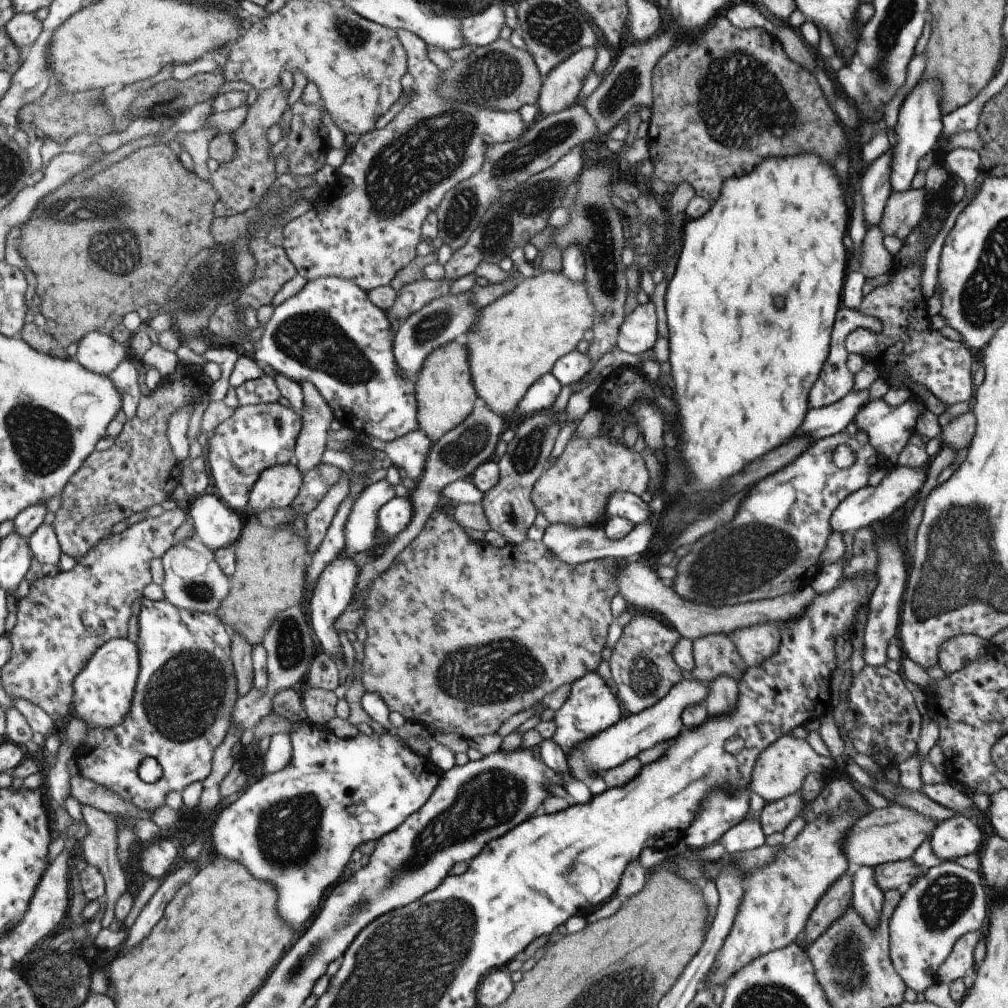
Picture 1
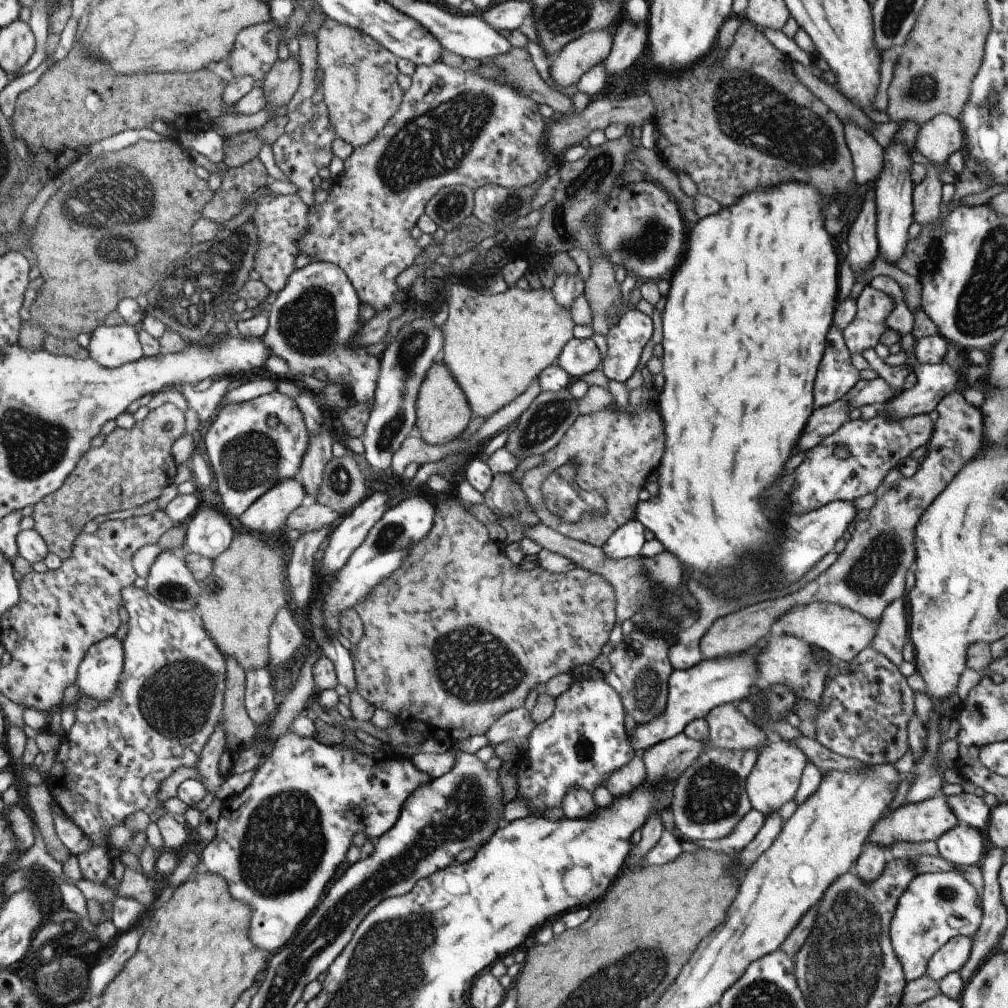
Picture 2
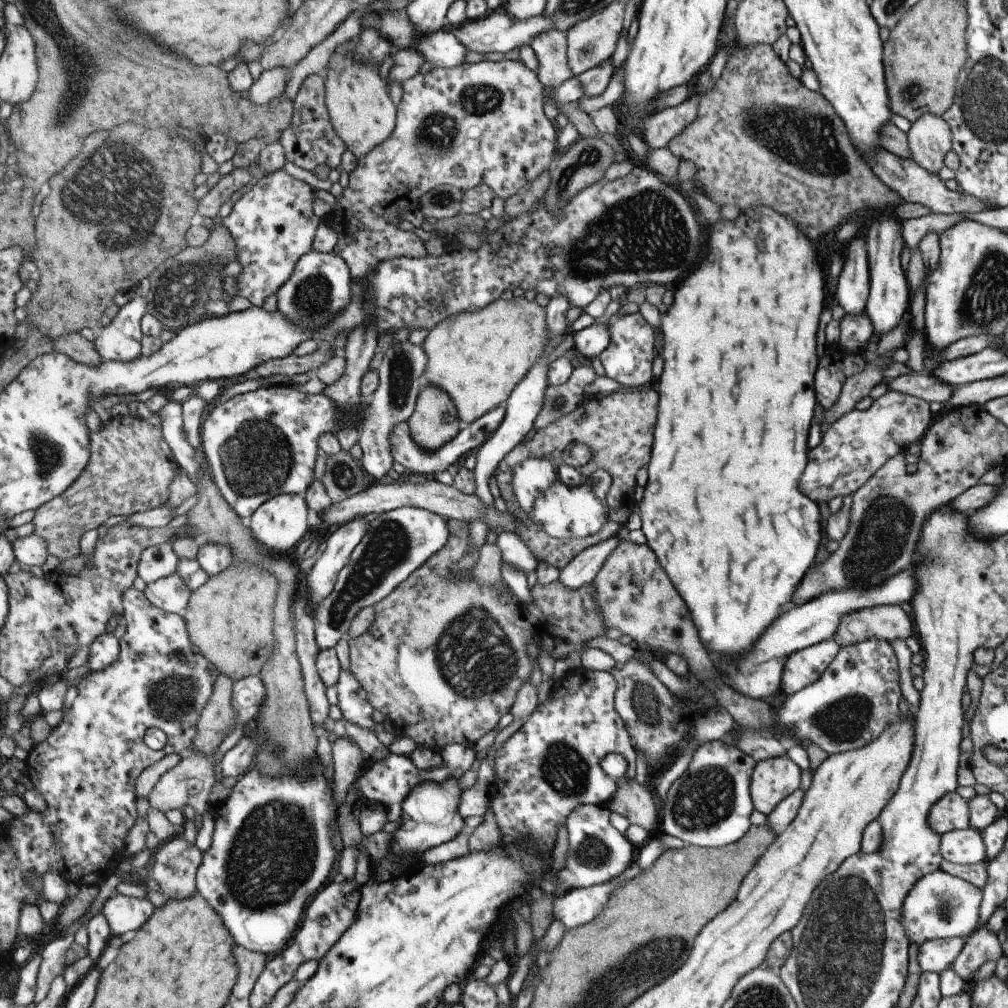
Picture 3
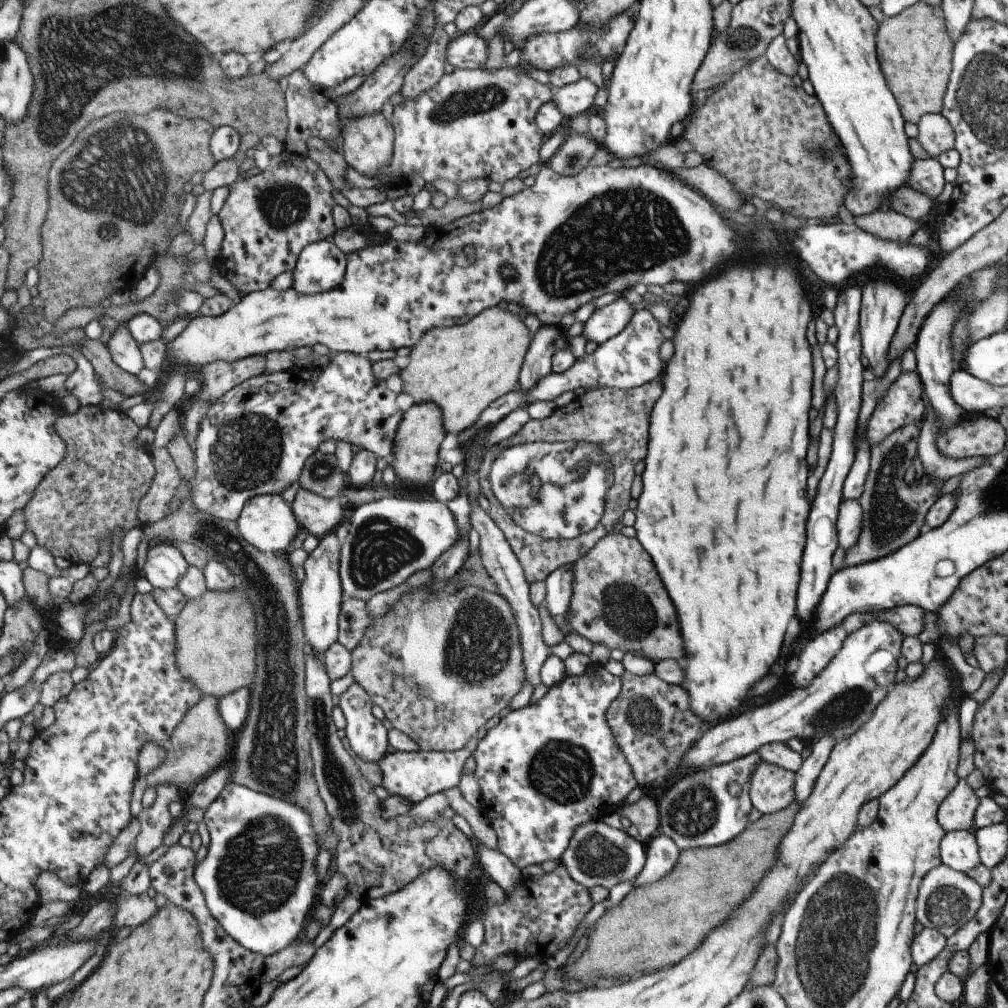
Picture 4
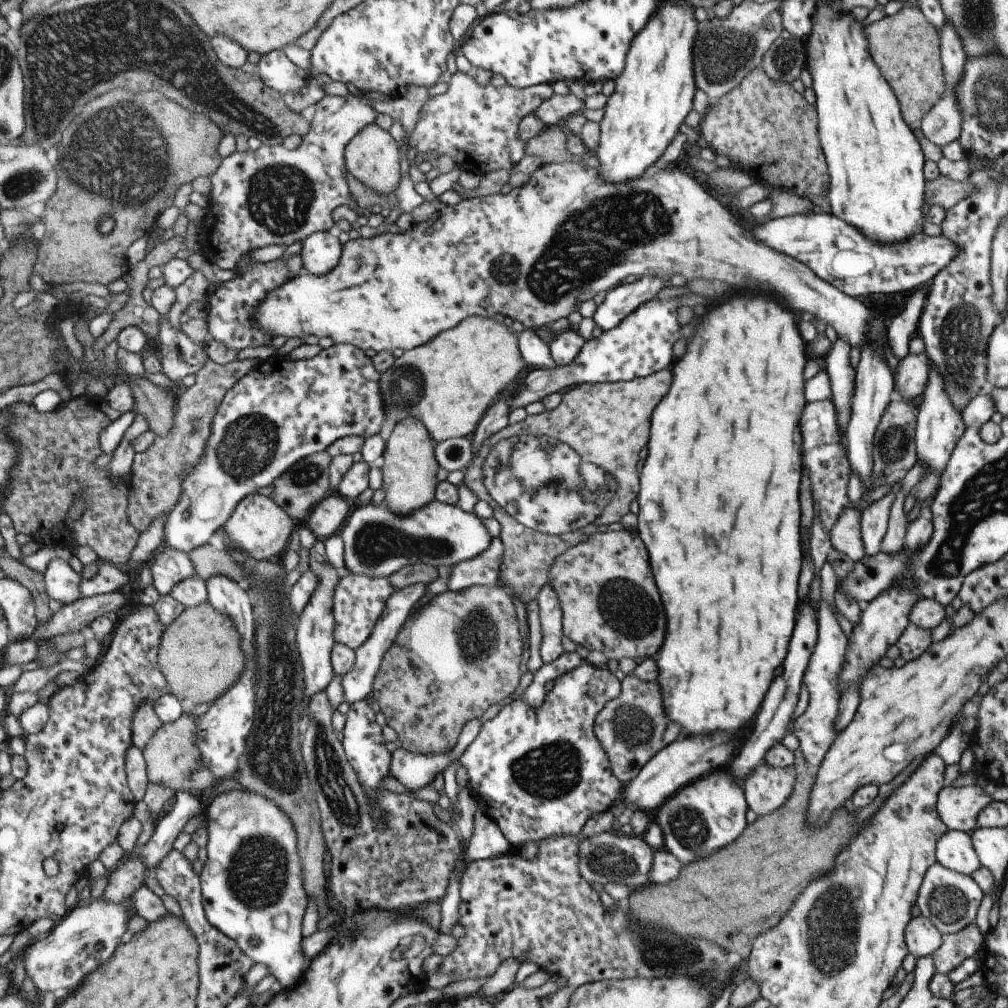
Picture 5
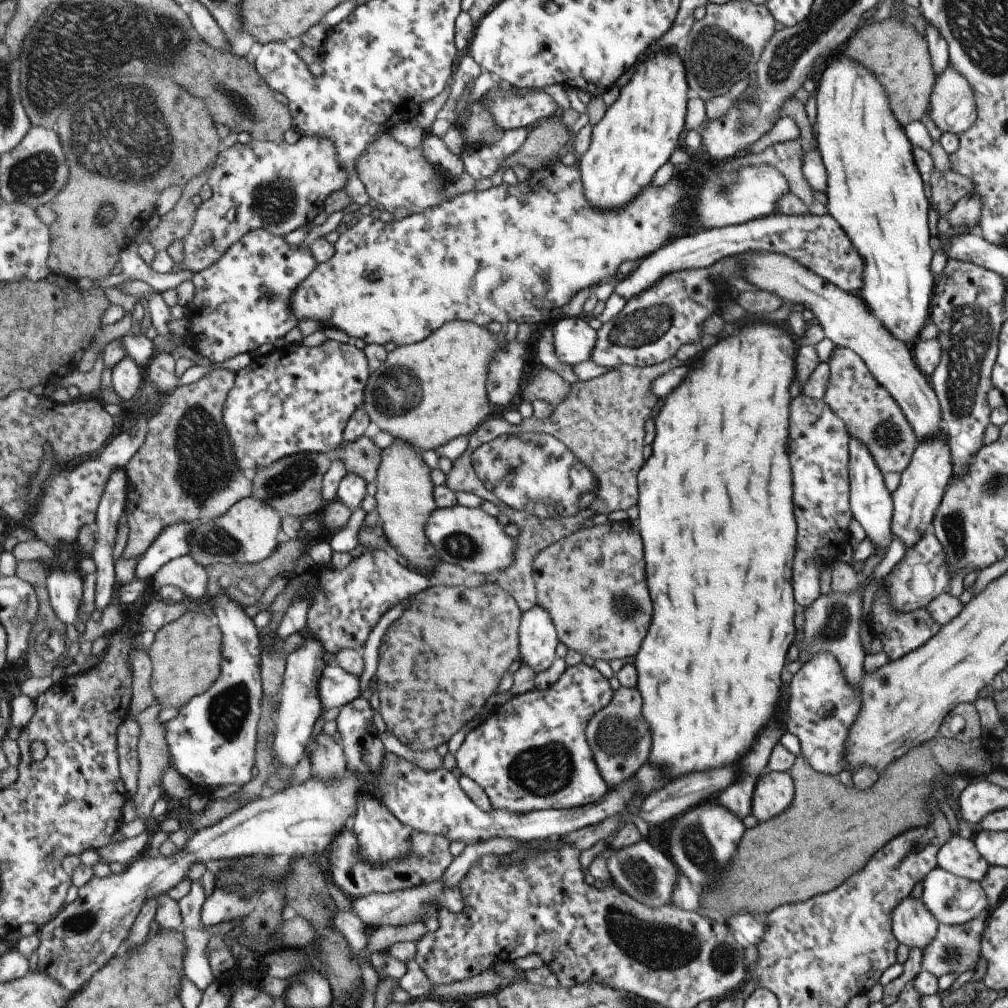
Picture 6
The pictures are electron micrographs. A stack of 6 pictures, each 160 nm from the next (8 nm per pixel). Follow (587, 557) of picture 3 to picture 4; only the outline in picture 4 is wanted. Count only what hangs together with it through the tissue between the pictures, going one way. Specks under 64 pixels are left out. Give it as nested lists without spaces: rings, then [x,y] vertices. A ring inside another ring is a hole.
[[[571,565],[557,567],[544,578],[544,602],[549,614],[559,616],[566,613],[572,595],[573,579]]]

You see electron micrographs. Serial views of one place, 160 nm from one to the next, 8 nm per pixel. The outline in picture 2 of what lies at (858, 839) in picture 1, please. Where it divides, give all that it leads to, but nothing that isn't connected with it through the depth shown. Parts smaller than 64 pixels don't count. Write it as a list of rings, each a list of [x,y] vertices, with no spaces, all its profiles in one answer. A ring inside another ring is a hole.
[[[944,795],[931,797],[916,803],[907,803],[898,806],[895,809],[883,811],[875,824],[871,827],[867,842],[876,845],[889,853],[889,846],[894,842],[927,842],[935,840],[941,836],[947,829],[953,828],[959,824],[955,815],[949,810]]]

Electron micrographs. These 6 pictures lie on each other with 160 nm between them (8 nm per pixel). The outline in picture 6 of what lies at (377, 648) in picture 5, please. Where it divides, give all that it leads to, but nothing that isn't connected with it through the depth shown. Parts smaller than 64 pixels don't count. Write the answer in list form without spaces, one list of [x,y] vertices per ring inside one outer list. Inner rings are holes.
[[[329,664],[319,680],[319,698],[323,710],[341,708],[359,697],[359,678]]]

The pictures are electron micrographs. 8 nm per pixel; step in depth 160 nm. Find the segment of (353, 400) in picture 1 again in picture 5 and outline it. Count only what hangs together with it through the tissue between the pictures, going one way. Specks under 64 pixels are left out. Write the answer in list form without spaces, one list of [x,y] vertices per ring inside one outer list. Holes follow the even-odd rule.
[[[318,232],[305,239],[300,250],[302,273],[328,275],[339,266],[342,254],[337,232]]]

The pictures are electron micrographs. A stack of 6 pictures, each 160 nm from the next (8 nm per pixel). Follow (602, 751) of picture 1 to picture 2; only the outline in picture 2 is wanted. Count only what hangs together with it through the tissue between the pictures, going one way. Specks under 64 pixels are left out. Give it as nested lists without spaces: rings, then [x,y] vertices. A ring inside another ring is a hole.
[[[735,656],[721,660],[701,659],[685,670],[673,669],[667,679],[666,706],[651,720],[636,724],[633,731],[626,732],[632,751],[637,754],[662,740],[679,734],[692,720],[701,719],[717,704],[735,702],[747,696],[749,686],[757,680],[757,670],[751,656]]]

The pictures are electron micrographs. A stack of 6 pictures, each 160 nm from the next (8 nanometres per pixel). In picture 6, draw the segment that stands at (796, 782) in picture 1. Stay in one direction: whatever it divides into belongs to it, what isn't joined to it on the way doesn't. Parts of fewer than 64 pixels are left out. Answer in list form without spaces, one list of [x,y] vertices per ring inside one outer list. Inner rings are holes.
[[[767,771],[757,778],[751,796],[751,815],[765,822],[787,810],[794,787],[788,772]]]

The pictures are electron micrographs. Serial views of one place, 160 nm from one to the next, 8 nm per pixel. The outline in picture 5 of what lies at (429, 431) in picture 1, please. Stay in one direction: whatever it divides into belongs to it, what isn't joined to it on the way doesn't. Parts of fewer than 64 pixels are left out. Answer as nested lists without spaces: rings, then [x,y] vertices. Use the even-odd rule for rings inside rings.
[[[406,416],[396,422],[391,434],[384,443],[381,464],[382,489],[384,504],[393,514],[406,515],[416,508],[425,506],[434,500],[434,490],[437,479],[435,473],[438,468],[434,457],[436,443],[429,436],[423,423],[415,417]]]

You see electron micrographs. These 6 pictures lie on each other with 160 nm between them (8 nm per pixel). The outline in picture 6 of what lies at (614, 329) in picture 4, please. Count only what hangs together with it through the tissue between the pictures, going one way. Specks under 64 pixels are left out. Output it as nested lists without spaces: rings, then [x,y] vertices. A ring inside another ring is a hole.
[[[775,213],[742,224],[709,230],[694,230],[675,238],[673,242],[667,242],[662,248],[657,248],[651,255],[644,257],[634,265],[625,277],[619,277],[613,282],[613,292],[605,300],[603,304],[605,308],[597,318],[602,324],[608,322],[619,313],[619,310],[623,309],[625,302],[631,296],[635,296],[641,290],[647,290],[651,284],[655,284],[661,276],[669,272],[707,268],[725,256],[737,255],[745,251],[783,254],[792,260],[797,260],[801,266],[809,268],[819,278],[823,278],[829,284],[847,293],[853,294],[859,291],[863,284],[861,282],[863,262],[859,254],[855,252],[855,248],[851,246],[845,232],[828,213],[822,216]]]

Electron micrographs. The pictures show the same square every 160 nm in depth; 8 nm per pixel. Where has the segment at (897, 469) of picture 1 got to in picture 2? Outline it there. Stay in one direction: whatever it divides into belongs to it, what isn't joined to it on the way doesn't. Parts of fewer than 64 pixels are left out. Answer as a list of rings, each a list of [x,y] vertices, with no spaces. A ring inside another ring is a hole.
[[[785,182],[777,184],[771,188],[751,189],[747,194],[739,196],[729,208],[721,208],[713,216],[705,216],[701,220],[694,222],[687,234],[687,248],[683,254],[683,262],[677,266],[665,305],[661,313],[662,316],[662,350],[661,362],[663,362],[663,390],[659,396],[659,414],[663,418],[665,426],[665,450],[663,458],[659,464],[659,492],[657,496],[650,496],[644,501],[637,501],[634,506],[634,518],[637,519],[643,528],[647,528],[654,538],[657,539],[667,552],[671,552],[693,576],[697,576],[707,588],[711,588],[713,594],[723,594],[723,596],[743,596],[751,592],[751,588],[741,588],[741,586],[731,586],[727,578],[717,578],[719,574],[725,574],[723,568],[731,568],[735,564],[735,558],[739,558],[743,552],[749,550],[763,550],[773,556],[775,564],[781,566],[781,584],[775,584],[773,588],[789,586],[795,580],[807,572],[811,566],[815,566],[820,558],[828,552],[835,550],[835,544],[841,539],[841,534],[849,524],[855,524],[857,519],[855,514],[859,509],[854,507],[851,501],[831,501],[825,506],[814,511],[799,514],[797,516],[785,516],[785,538],[779,544],[779,550],[773,536],[775,528],[769,524],[767,516],[763,514],[759,506],[759,492],[767,488],[767,484],[773,482],[773,476],[777,470],[781,470],[783,462],[795,448],[795,440],[799,438],[799,432],[803,430],[805,422],[808,421],[811,411],[815,408],[811,386],[818,370],[819,361],[822,359],[824,348],[826,347],[827,328],[831,326],[831,314],[833,314],[833,304],[837,296],[837,256],[831,246],[831,236],[823,228],[823,214],[821,214],[821,196],[819,192],[809,186],[809,184],[797,184],[797,182]]]

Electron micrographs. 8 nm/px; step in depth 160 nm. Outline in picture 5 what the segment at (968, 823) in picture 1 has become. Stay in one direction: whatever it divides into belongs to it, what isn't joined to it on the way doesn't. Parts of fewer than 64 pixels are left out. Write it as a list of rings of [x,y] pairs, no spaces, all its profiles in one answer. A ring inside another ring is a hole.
[[[963,831],[945,832],[937,839],[934,855],[941,866],[964,875],[970,875],[980,867],[970,835]]]

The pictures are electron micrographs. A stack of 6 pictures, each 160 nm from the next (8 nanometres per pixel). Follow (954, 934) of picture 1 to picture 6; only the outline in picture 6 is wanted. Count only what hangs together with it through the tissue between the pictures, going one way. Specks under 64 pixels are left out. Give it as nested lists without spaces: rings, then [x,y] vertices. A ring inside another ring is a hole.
[[[936,867],[923,878],[923,892],[920,900],[938,924],[961,925],[973,920],[975,916],[981,916],[981,912],[989,913],[990,905],[983,892],[979,882],[955,877]]]

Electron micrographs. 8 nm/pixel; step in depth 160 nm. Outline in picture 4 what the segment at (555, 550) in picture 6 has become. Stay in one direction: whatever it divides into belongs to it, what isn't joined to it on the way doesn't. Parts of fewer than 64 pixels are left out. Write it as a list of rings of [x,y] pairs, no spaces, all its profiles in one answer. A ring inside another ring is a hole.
[[[619,532],[614,535],[605,535],[571,566],[574,578],[572,595],[564,616],[574,632],[587,638],[593,644],[600,642],[610,650],[618,648],[624,654],[632,652],[654,663],[661,659],[673,659],[681,663],[679,658],[683,658],[683,642],[679,636],[673,604],[665,594],[665,588],[653,568],[651,558],[635,537],[630,539]]]

